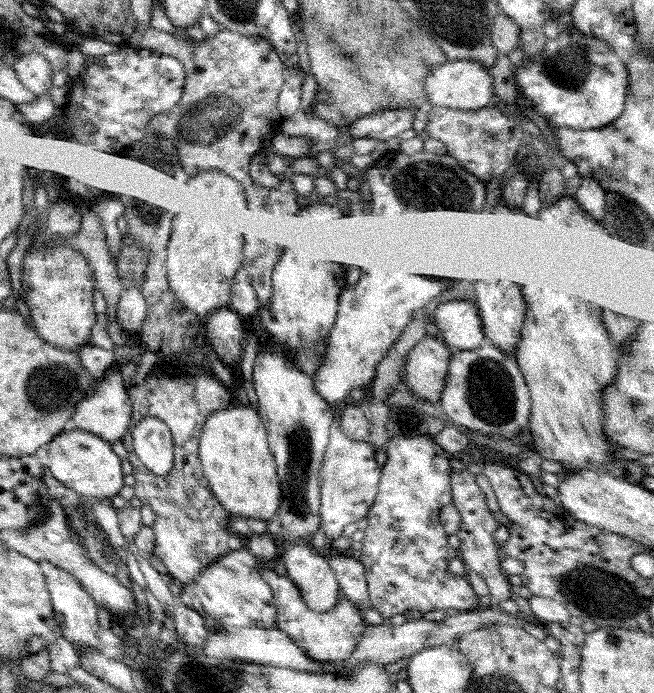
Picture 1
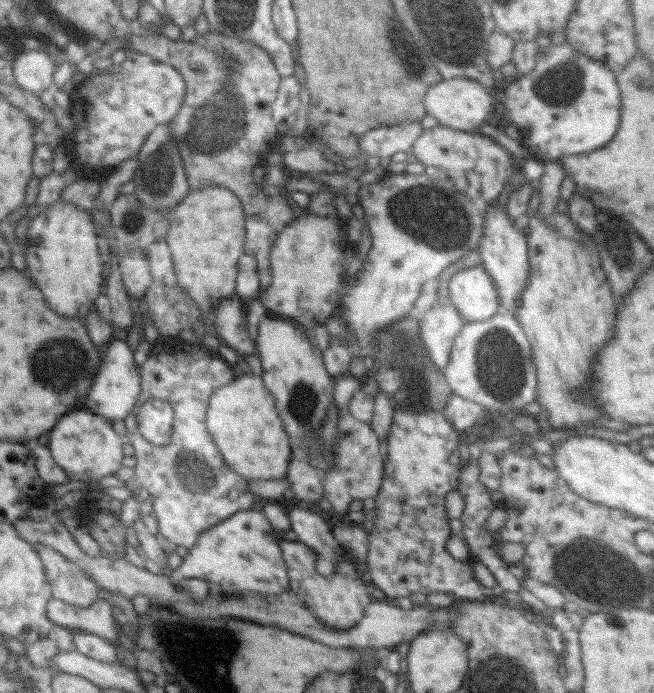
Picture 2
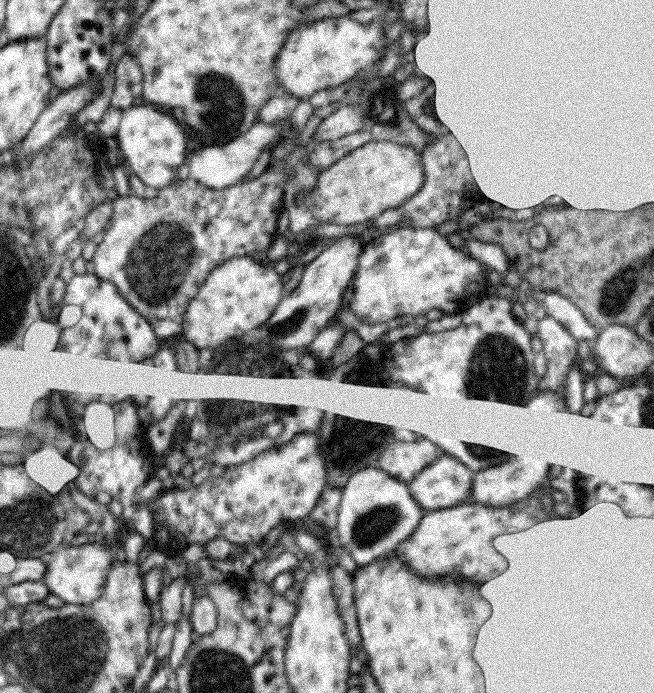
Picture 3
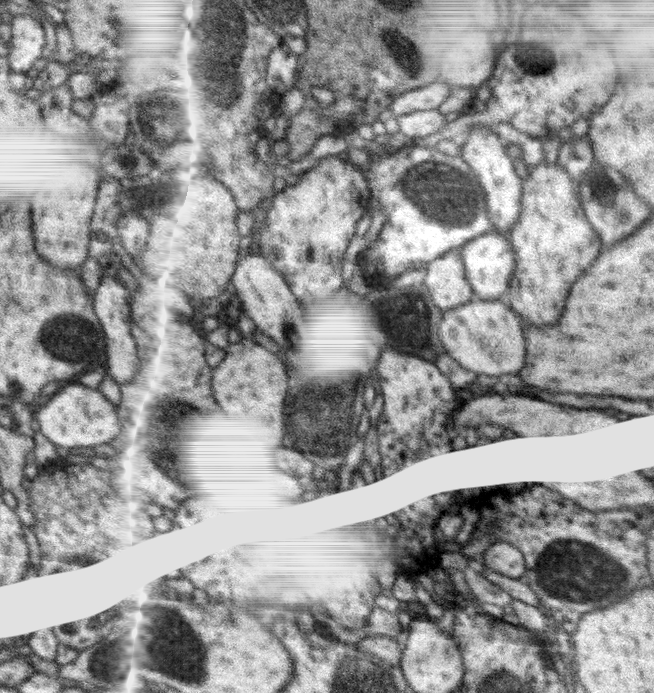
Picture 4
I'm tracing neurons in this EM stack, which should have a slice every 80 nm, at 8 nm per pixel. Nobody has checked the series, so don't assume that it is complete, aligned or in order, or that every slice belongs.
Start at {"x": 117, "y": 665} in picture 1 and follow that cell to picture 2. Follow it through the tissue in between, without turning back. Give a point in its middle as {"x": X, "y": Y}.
{"x": 95, "y": 647}

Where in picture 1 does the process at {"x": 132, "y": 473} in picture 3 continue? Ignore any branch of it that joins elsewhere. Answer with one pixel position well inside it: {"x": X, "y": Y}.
{"x": 333, "y": 635}

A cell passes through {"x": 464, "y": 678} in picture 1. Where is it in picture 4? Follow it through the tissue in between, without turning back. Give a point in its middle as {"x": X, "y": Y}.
{"x": 434, "y": 666}

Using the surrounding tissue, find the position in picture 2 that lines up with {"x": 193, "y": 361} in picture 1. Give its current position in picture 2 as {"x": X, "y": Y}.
{"x": 197, "y": 341}

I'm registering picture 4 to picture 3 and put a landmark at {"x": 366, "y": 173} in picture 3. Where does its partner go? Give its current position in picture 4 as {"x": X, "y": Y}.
{"x": 189, "y": 229}

